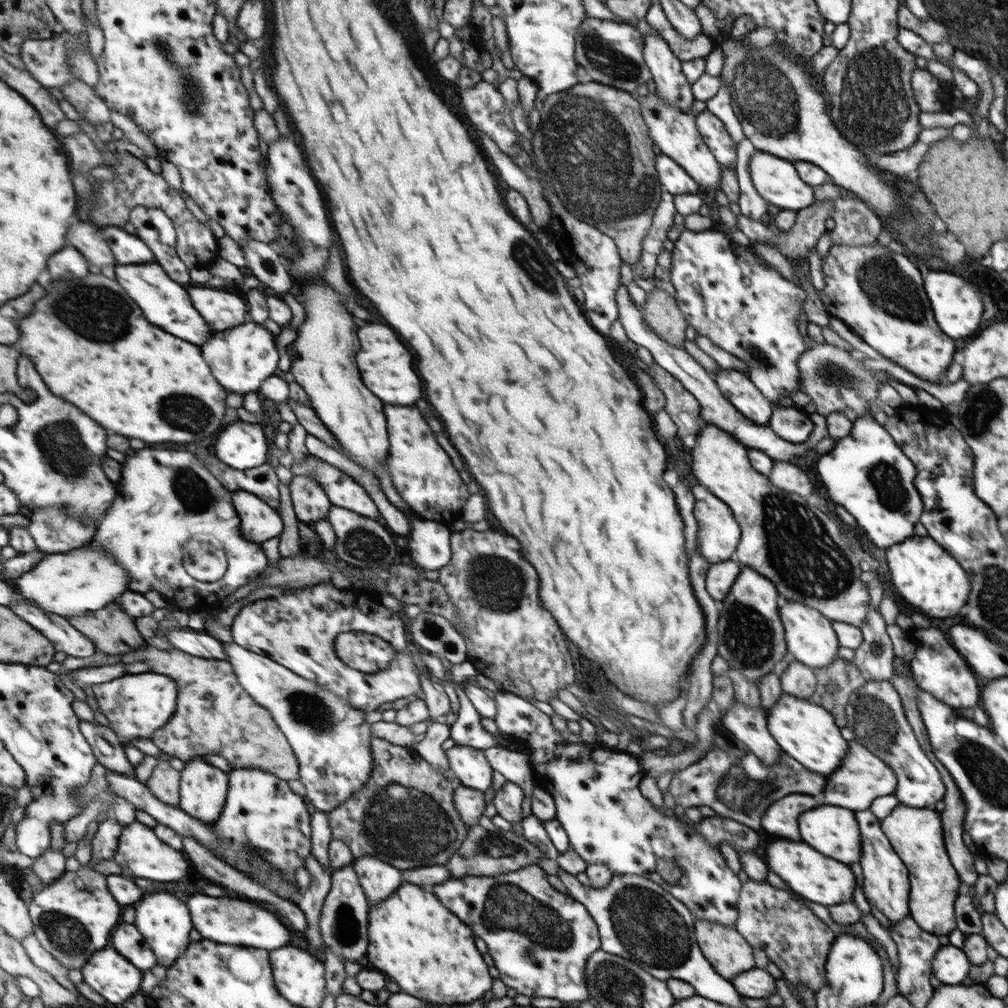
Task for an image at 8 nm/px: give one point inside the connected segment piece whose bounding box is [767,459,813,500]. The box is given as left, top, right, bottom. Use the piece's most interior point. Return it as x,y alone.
787,477

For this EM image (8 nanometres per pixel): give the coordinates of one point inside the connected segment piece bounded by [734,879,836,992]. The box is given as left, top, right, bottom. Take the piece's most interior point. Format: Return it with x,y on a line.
798,943

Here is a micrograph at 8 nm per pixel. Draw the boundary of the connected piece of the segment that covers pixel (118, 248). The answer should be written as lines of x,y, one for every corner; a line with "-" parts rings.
105,225
102,228
106,239
116,254
117,264
129,265
156,262
156,254
149,248
148,244
145,244
135,234
130,234
123,228
113,225

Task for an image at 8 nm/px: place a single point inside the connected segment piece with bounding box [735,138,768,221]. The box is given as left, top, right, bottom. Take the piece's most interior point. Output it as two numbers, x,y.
751,205

